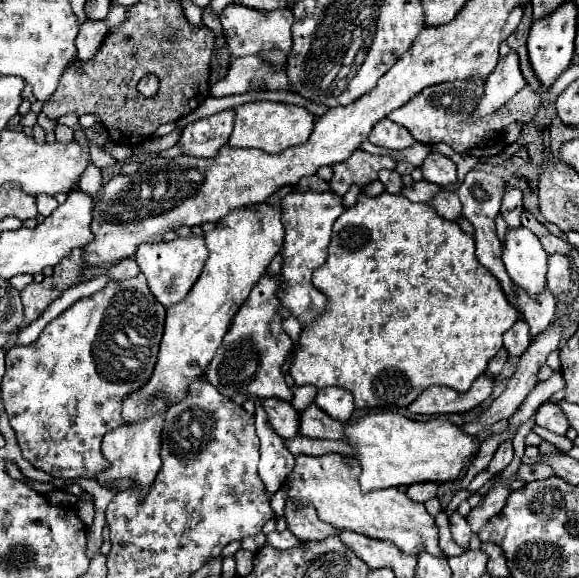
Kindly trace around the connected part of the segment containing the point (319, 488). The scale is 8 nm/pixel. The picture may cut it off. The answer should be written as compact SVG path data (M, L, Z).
M325 454L325 456L297 456L297 464L293 474L287 478L289 496L299 500L301 504L313 504L319 518L335 528L355 530L375 540L393 542L403 554L417 556L421 550L441 556L443 550L439 546L439 528L431 514L423 504L407 498L399 488L373 490L363 494L357 482L359 466L349 466L341 454Z

